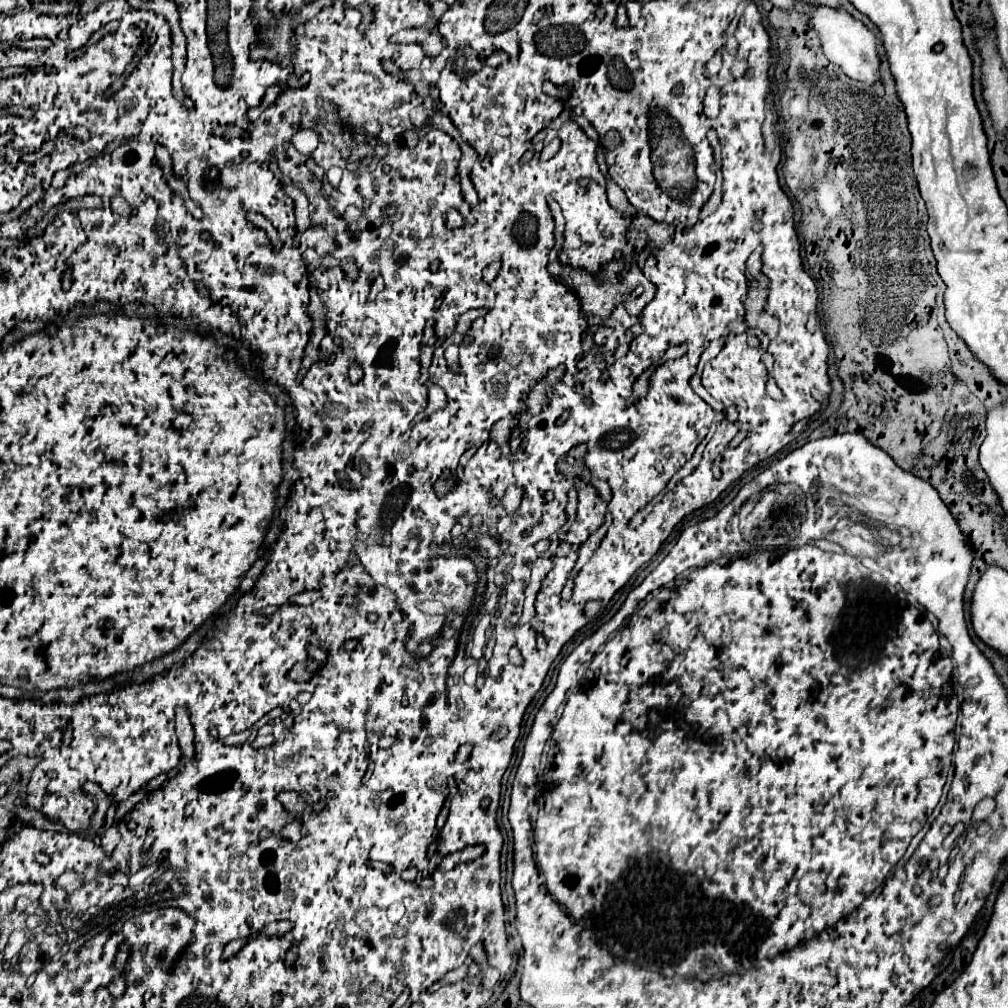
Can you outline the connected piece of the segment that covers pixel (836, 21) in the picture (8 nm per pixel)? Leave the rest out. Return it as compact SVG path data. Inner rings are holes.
M811 7L811 25L821 37L821 47L825 57L841 67L841 71L855 81L861 81L865 85L875 85L881 83L881 73L879 73L879 51L877 51L877 39L875 35L857 19L853 19L847 11L843 9L829 9L829 7Z

